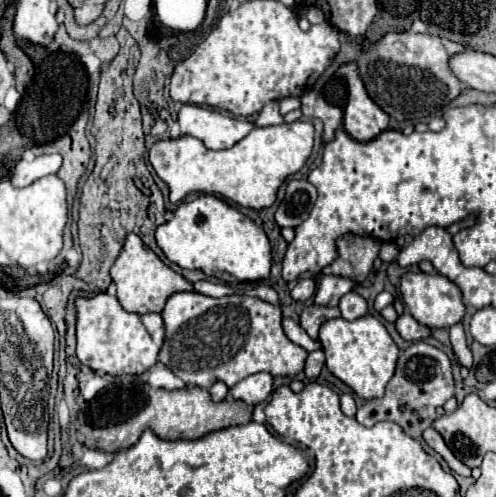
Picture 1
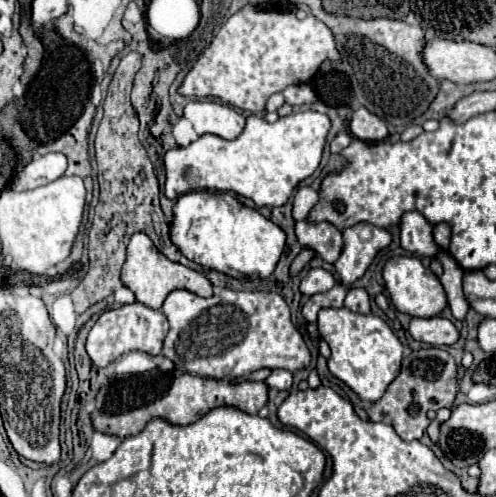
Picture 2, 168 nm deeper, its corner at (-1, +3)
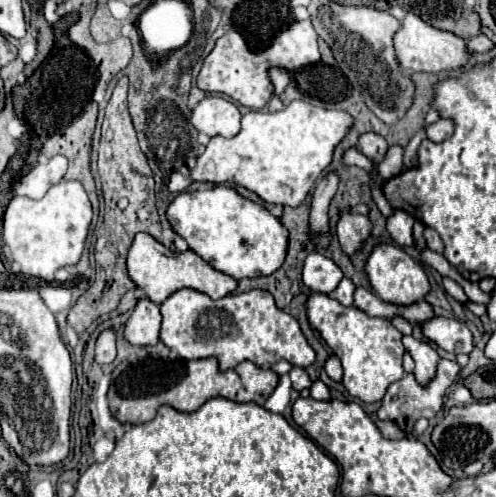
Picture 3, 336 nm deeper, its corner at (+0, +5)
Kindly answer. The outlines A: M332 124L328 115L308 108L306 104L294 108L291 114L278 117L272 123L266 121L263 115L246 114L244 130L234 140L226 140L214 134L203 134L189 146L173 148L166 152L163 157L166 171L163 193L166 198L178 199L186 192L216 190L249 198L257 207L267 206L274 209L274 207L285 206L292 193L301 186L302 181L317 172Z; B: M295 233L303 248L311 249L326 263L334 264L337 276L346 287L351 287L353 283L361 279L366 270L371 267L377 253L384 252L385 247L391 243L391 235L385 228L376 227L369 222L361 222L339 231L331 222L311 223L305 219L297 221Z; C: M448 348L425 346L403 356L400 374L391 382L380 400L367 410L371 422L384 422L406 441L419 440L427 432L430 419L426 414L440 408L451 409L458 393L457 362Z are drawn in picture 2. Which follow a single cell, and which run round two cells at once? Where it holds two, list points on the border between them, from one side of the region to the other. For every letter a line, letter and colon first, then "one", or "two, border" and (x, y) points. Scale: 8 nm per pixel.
A: one
B: two, border (341, 231), (341, 252), (334, 263)
C: one

